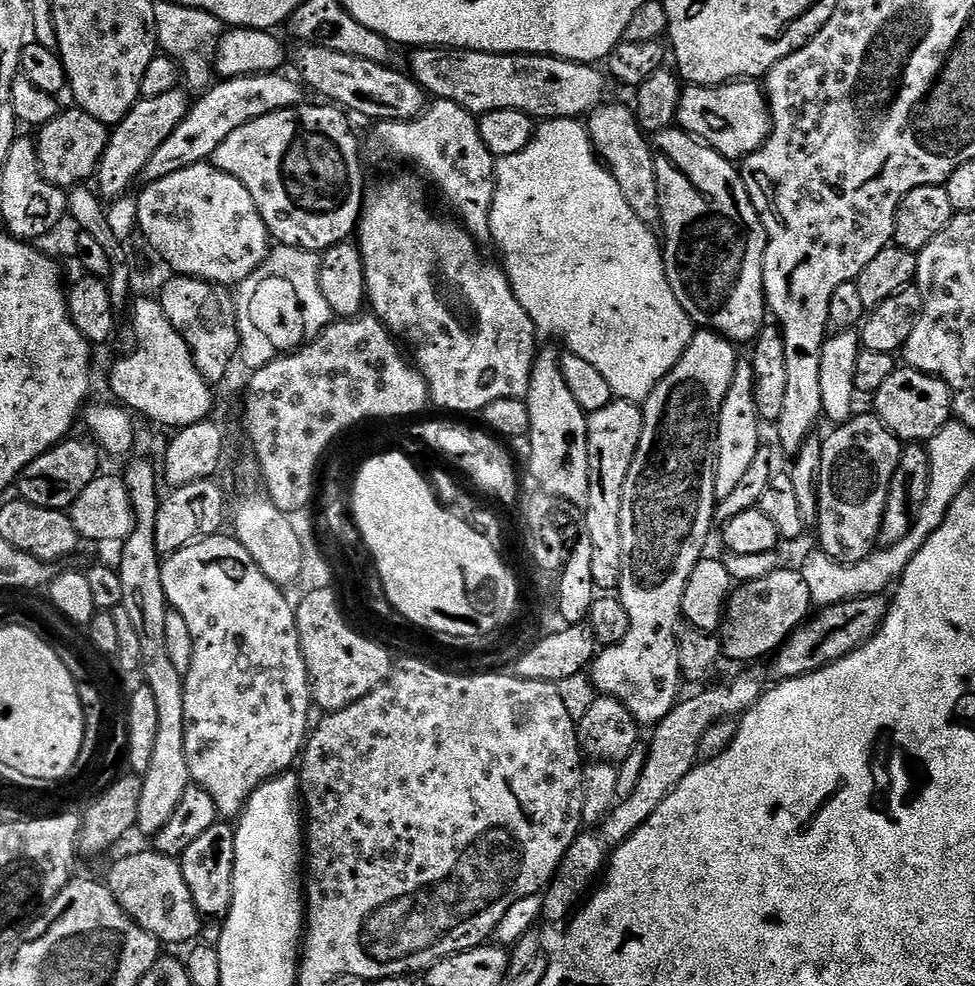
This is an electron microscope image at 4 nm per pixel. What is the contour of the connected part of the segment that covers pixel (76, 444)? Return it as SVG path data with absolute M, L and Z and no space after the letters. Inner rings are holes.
M65 438L50 450L46 450L30 466L26 466L20 472L18 481L19 499L26 502L34 502L34 506L46 506L46 510L58 510L63 512L71 509L73 502L94 482L94 478L101 475L100 459L102 453L91 439L72 440Z

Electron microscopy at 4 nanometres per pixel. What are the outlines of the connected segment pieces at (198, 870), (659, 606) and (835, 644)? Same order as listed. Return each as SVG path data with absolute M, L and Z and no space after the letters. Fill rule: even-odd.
M218 822L210 826L186 849L178 859L182 878L186 878L186 887L190 890L190 898L194 898L194 906L198 906L201 917L208 916L216 922L223 921L224 917L230 914L230 906L234 902L234 858L236 857L236 830L231 823Z
M707 330L693 331L690 346L686 346L680 361L642 404L642 438L634 462L630 462L626 486L622 486L622 578L618 595L622 606L626 606L626 614L630 614L630 630L626 630L622 642L603 649L590 665L595 691L622 702L641 726L654 726L666 718L682 696L676 627L682 622L680 607L686 582L694 566L705 555L708 535L714 529L718 422L722 402L726 402L726 390L730 390L730 382L734 382L738 363L736 352L737 345L725 336Z
M887 595L863 596L819 609L811 618L799 624L771 657L772 672L777 681L802 678L814 674L860 648L884 624L890 603Z

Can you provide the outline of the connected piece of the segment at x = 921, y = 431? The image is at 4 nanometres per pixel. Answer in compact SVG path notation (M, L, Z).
M907 366L897 367L896 372L890 374L890 378L886 378L886 383L878 386L878 390L874 393L874 400L876 400L874 415L902 442L930 441L934 438L934 434L938 434L938 430L942 430L942 426L946 426L948 421L953 419L950 386L946 386L946 382L942 382L936 376Z

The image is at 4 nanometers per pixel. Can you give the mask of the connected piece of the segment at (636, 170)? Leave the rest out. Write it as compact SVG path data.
M605 102L588 113L586 127L597 157L608 169L614 182L618 182L630 210L634 210L634 218L638 218L638 222L642 222L650 229L659 229L660 191L658 174L654 166L654 148L649 137L638 126L635 111L629 105L627 108L624 104Z

